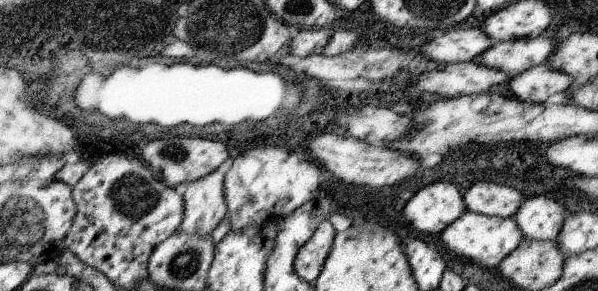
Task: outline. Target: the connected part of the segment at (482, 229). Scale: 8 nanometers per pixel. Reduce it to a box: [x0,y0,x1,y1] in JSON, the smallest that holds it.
[440,212,524,268]

